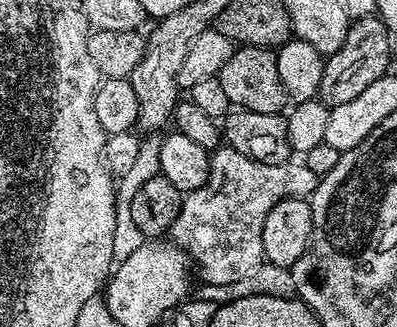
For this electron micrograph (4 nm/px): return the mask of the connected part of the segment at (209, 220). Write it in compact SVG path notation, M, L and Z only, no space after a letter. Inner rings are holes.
M221 145L211 152L206 185L181 198L180 212L170 232L171 242L188 256L195 270L200 270L205 284L242 281L242 277L265 262L262 225L266 225L266 213L283 199L311 196L317 182L318 176L310 173L302 161L263 163Z

